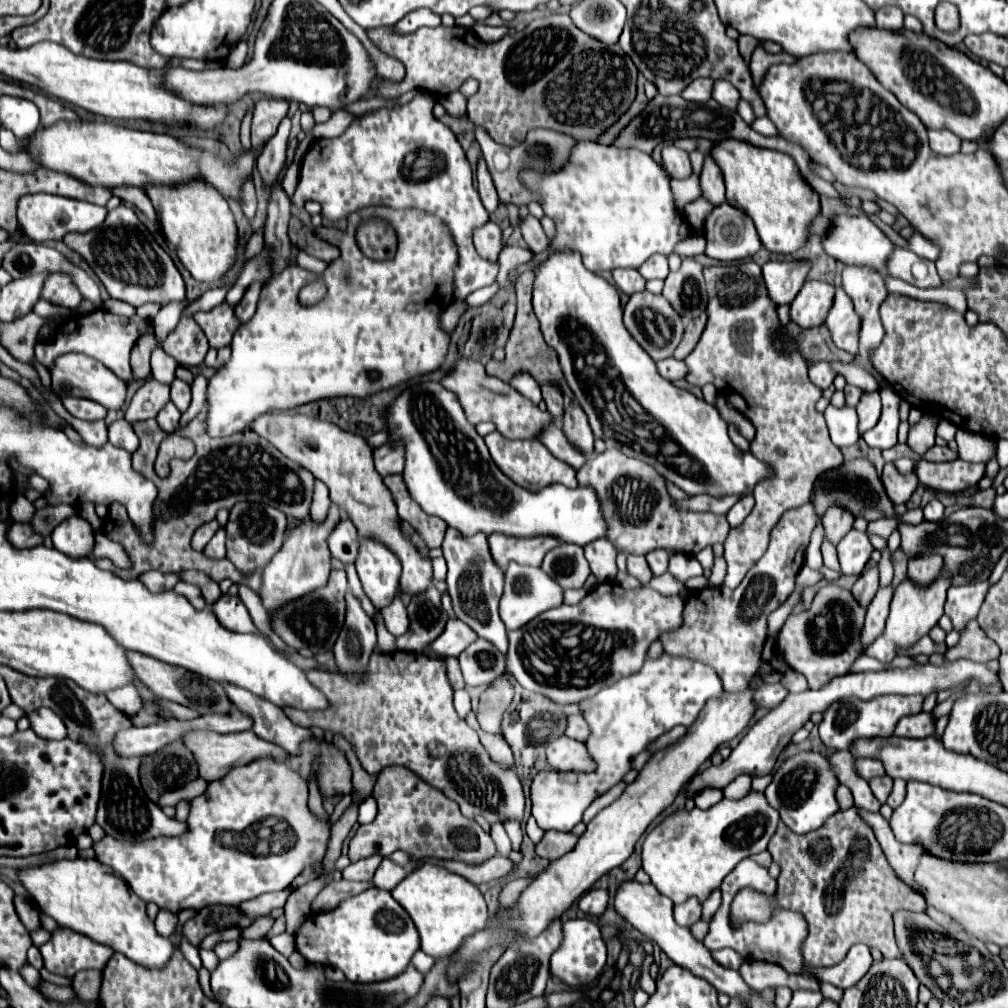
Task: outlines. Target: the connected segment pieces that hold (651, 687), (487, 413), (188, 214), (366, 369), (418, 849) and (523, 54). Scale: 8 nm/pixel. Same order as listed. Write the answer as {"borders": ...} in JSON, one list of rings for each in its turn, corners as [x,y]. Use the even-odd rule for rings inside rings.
{"borders":[[[[663,652],[657,658],[651,658],[647,654],[643,666],[635,674],[625,676],[625,678],[613,682],[611,686],[603,688],[603,692],[597,692],[595,696],[581,700],[579,708],[591,730],[585,746],[587,746],[591,758],[595,758],[597,768],[593,772],[575,772],[575,770],[555,772],[555,770],[551,770],[551,772],[539,772],[535,776],[535,780],[531,784],[531,802],[533,802],[533,816],[539,824],[539,828],[559,830],[559,832],[573,830],[581,822],[581,816],[587,810],[587,806],[599,794],[605,794],[613,784],[621,782],[627,772],[631,772],[631,760],[635,754],[647,750],[647,746],[651,742],[655,742],[661,734],[669,732],[677,724],[683,724],[685,728],[689,728],[697,720],[697,716],[703,710],[703,706],[707,704],[707,700],[717,698],[721,694],[723,694],[723,686],[721,686],[721,678],[715,668],[711,668],[699,660],[691,660],[687,656],[673,656],[673,654]]],[[[467,358],[457,360],[451,366],[451,370],[447,372],[447,376],[441,378],[441,386],[445,386],[447,390],[451,390],[459,396],[461,406],[471,424],[493,422],[505,438],[511,438],[511,436],[513,438],[535,438],[539,434],[539,430],[543,428],[543,424],[551,420],[551,416],[547,412],[541,412],[531,400],[523,398],[515,388],[511,388],[509,384],[505,384],[497,378],[487,376],[483,366],[475,360],[467,360]]],[[[187,184],[187,188],[147,188],[147,196],[155,206],[167,246],[179,256],[183,266],[197,282],[221,280],[237,260],[237,226],[229,204],[211,192],[205,184]]],[[[369,208],[379,212],[381,220],[397,220],[397,254],[393,260],[367,258],[357,244],[357,230],[365,222],[363,212],[351,216],[347,232],[331,228],[317,228],[317,234],[341,248],[341,256],[325,270],[327,296],[313,306],[303,306],[297,298],[299,290],[319,276],[291,264],[287,272],[267,280],[261,290],[261,300],[255,316],[241,324],[231,340],[231,358],[211,376],[205,400],[205,432],[211,438],[239,434],[269,410],[289,410],[311,400],[331,396],[367,396],[371,392],[397,386],[399,382],[435,370],[449,344],[449,334],[439,328],[439,312],[453,300],[451,270],[455,268],[455,244],[451,234],[423,212],[391,212],[391,208]],[[371,374],[379,374],[373,378]]],[[[391,766],[379,772],[373,796],[379,804],[379,814],[371,824],[361,824],[351,838],[349,858],[357,862],[373,854],[389,856],[397,848],[411,856],[409,866],[415,868],[423,858],[461,860],[465,864],[483,864],[497,854],[495,842],[475,820],[459,812],[457,802],[449,800],[443,792],[421,780],[417,774],[403,766]]],[[[549,14],[549,18],[537,18],[529,22],[525,30],[517,34],[505,34],[493,44],[481,42],[473,30],[461,26],[447,28],[443,24],[437,28],[419,28],[417,32],[405,36],[395,34],[391,28],[380,27],[367,30],[367,35],[385,54],[401,60],[407,70],[401,82],[379,88],[381,96],[399,98],[413,88],[423,88],[433,96],[449,96],[457,92],[465,80],[475,78],[479,82],[479,90],[467,100],[467,116],[473,124],[485,126],[495,142],[507,146],[525,140],[525,134],[535,126],[553,128],[575,140],[595,140],[635,100],[637,68],[631,58],[619,48],[619,44],[607,46],[575,28],[567,14]]]]}

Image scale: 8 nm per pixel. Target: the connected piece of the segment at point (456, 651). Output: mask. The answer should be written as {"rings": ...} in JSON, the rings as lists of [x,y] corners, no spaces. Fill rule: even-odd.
{"rings":[[[449,620],[445,626],[445,632],[435,642],[431,642],[423,650],[423,654],[439,656],[439,658],[459,656],[475,640],[477,640],[477,636],[475,636],[475,632],[471,632],[471,628],[467,628],[467,624],[463,624],[461,620]]]}

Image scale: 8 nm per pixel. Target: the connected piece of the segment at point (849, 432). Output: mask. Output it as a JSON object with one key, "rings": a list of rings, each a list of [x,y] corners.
{"rings":[[[827,406],[825,420],[827,420],[831,442],[835,446],[839,446],[839,448],[853,446],[861,438],[859,436],[859,428],[857,428],[859,420],[857,420],[855,408],[849,408],[849,406],[843,406],[843,408]]]}

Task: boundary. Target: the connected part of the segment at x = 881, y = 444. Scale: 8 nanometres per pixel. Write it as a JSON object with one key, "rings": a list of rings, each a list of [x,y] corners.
{"rings":[[[885,384],[881,388],[881,402],[883,402],[883,412],[871,430],[863,434],[863,440],[871,448],[893,448],[897,444],[897,426],[899,426],[899,400],[901,396],[895,392],[893,386]]]}

